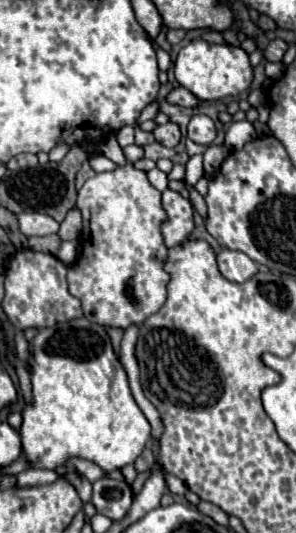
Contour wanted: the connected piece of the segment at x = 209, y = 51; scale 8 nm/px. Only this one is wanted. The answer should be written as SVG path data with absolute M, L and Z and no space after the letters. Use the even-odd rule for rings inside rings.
M202 39L192 41L186 47L182 47L174 63L174 73L176 73L176 81L202 101L236 97L248 91L250 83L254 81L254 71L252 71L248 53L242 47L216 45L216 43L208 43Z

